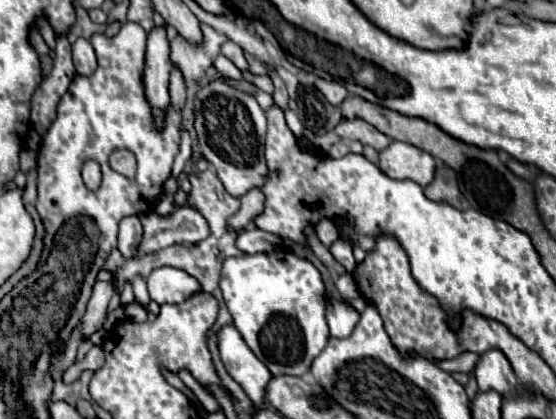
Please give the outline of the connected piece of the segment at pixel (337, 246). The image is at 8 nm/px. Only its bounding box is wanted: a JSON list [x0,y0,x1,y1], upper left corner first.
[331,238,357,274]

